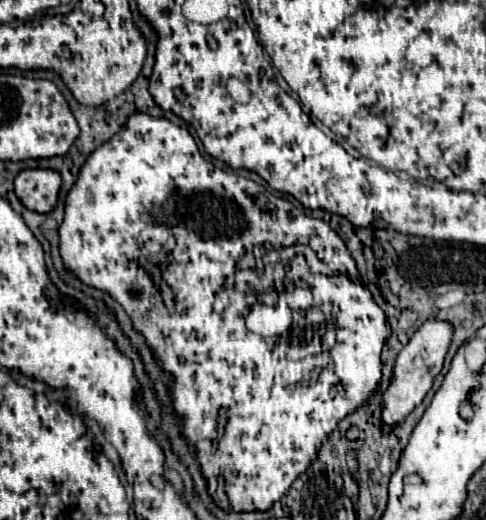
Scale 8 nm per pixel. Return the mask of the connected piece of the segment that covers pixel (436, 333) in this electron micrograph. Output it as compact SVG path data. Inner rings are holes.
M427 319L415 331L411 341L403 347L403 351L399 353L399 357L395 361L391 385L383 393L383 423L385 423L385 429L391 429L399 421L403 421L403 417L407 417L407 413L411 413L423 401L423 397L427 395L427 391L433 385L433 379L443 369L443 361L445 361L445 355L449 351L449 345L451 345L453 331L455 329L449 321Z

